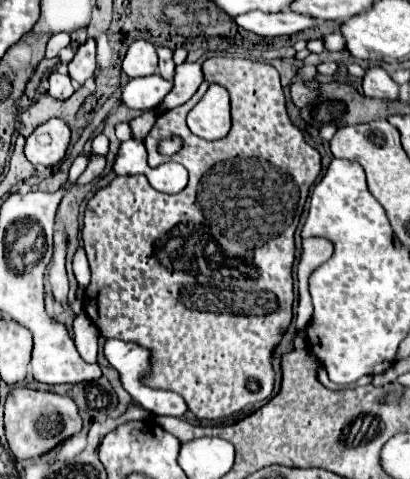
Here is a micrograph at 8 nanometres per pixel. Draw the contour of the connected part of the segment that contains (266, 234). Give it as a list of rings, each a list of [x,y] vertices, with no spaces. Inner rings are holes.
[[[208,58],[202,62],[202,72],[204,72],[204,82],[200,84],[198,92],[182,106],[160,112],[156,118],[156,124],[152,126],[152,130],[148,132],[148,136],[144,138],[144,146],[148,150],[148,166],[160,166],[164,162],[178,162],[182,164],[188,174],[188,186],[170,196],[170,194],[162,194],[158,190],[154,190],[146,176],[116,176],[108,186],[100,188],[86,204],[84,210],[84,226],[82,226],[82,244],[86,248],[88,254],[88,262],[90,262],[90,270],[92,270],[92,280],[86,288],[86,298],[84,298],[84,312],[88,314],[88,318],[94,322],[94,326],[98,328],[98,334],[108,340],[108,338],[118,338],[118,340],[126,340],[126,342],[134,342],[146,350],[150,350],[152,354],[152,362],[150,362],[150,372],[142,378],[142,382],[150,388],[158,388],[158,390],[170,390],[180,394],[186,404],[188,410],[194,412],[198,418],[208,418],[208,420],[218,420],[224,418],[228,414],[234,414],[238,410],[242,410],[248,404],[256,404],[266,400],[272,394],[274,388],[274,370],[272,370],[272,350],[278,346],[282,334],[286,332],[286,328],[290,326],[292,320],[292,302],[294,302],[294,290],[292,290],[292,262],[294,262],[294,232],[298,226],[298,218],[300,212],[306,204],[310,186],[314,184],[314,180],[320,174],[320,154],[304,140],[304,134],[292,126],[288,112],[286,112],[286,96],[284,96],[284,88],[280,86],[280,76],[278,70],[266,62],[254,62],[254,60],[242,60],[242,58]],[[210,84],[220,84],[226,90],[230,90],[230,98],[232,98],[232,130],[228,132],[228,136],[208,142],[198,138],[196,134],[190,132],[190,128],[186,126],[186,114],[188,110],[192,110],[196,106],[196,102],[206,94]],[[170,136],[180,136],[182,138],[182,148],[172,154],[172,156],[164,156],[158,152],[158,146],[164,138]],[[254,170],[270,170],[270,178],[266,174],[266,178],[262,182],[256,182],[254,178]],[[248,380],[258,380],[258,390],[250,392],[246,388]]]

